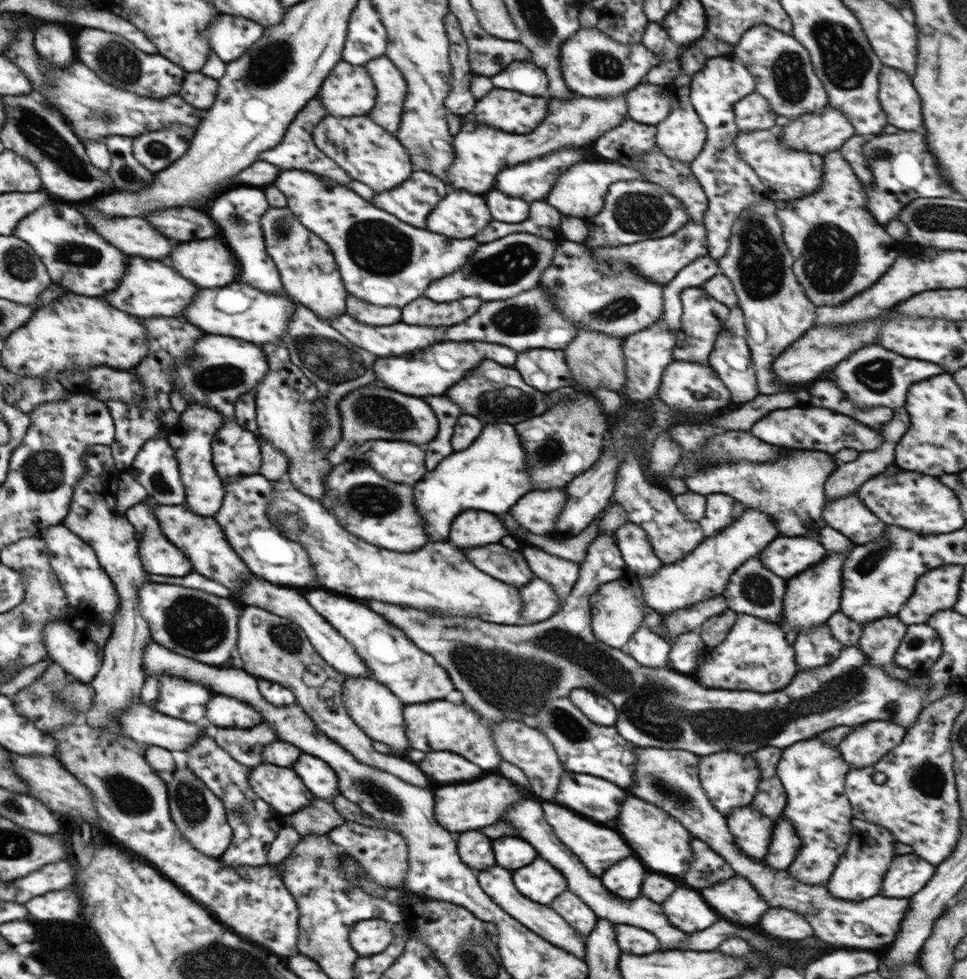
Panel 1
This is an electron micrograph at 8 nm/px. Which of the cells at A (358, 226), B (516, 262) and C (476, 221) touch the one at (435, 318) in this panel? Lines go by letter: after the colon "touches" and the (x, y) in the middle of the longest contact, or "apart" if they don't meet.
A: touches (411, 301)
B: touches (453, 300)
C: apart

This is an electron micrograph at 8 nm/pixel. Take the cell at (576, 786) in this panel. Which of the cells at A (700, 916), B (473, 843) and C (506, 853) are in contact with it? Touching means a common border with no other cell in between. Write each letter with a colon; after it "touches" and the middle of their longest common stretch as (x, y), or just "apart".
A: apart
B: apart
C: apart

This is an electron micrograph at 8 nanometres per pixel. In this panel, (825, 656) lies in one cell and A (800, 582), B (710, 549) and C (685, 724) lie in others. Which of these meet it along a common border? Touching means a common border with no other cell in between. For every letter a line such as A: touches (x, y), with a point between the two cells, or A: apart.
A: touches (811, 627)
B: apart
C: touches (823, 665)

